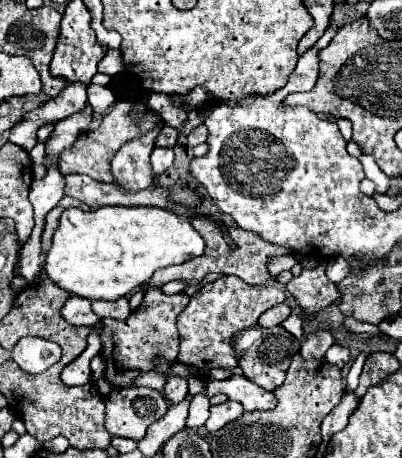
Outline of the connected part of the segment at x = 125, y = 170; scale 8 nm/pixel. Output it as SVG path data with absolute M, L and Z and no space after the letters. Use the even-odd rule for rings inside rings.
M160 119L156 127L128 143L122 145L122 149L112 159L112 175L116 177L118 185L126 191L138 191L154 185L154 171L150 165L150 153L156 147L156 137L160 135L160 129L164 127L164 121Z

